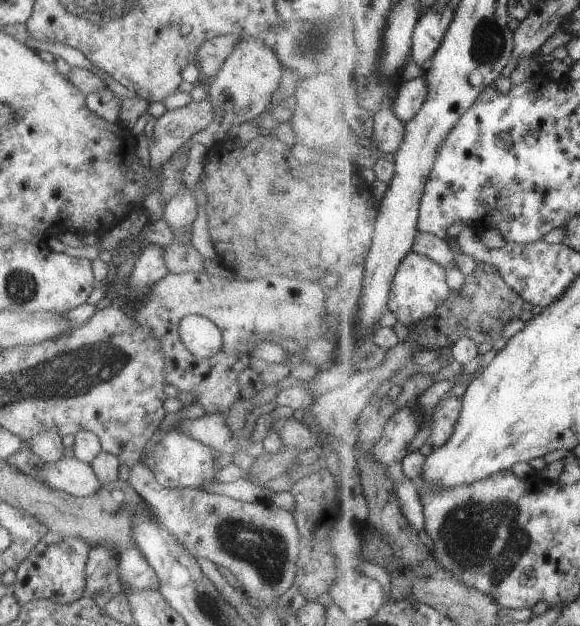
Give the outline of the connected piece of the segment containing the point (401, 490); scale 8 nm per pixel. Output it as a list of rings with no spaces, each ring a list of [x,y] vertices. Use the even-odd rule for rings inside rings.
[[[406,477],[402,482],[396,483],[396,494],[398,494],[398,504],[402,508],[402,513],[410,521],[410,524],[416,529],[416,532],[425,533],[425,508],[417,486]]]

